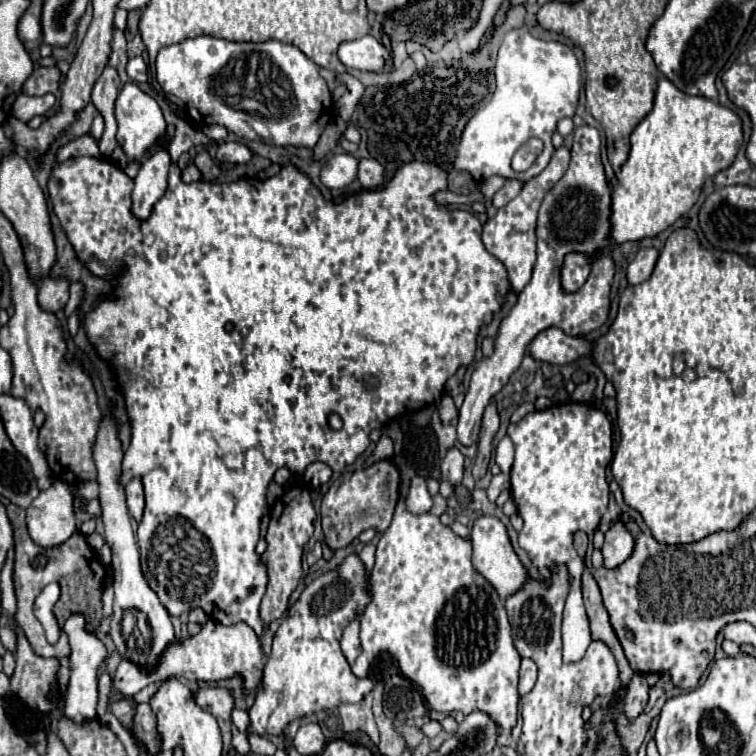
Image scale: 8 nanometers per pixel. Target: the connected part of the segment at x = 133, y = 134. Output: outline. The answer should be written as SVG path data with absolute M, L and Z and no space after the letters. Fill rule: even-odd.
M132 81L126 83L122 87L122 91L118 93L116 121L118 121L118 133L116 133L118 145L124 149L124 153L128 155L130 161L142 161L146 157L148 149L152 149L152 145L156 145L156 141L160 141L166 133L166 121L162 117L158 103ZM126 111L130 111L130 115L124 115Z

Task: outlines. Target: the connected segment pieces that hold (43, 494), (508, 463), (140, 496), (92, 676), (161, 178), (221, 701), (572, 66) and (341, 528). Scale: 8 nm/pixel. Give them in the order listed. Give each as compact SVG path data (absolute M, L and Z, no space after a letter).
M56 481L50 489L40 491L26 511L30 537L42 547L56 547L76 531L74 495L64 481Z
M504 437L500 443L498 443L498 447L496 447L496 463L500 465L500 469L502 469L502 473L510 473L510 469L512 469L512 459L514 459L514 445L512 445L512 441L508 439L508 437Z
M132 479L125 487L126 499L128 499L128 511L132 513L132 517L136 521L140 521L142 517L142 509L144 509L144 491L142 491L142 483L140 479Z
M74 613L68 617L64 631L70 637L70 681L66 689L66 703L64 703L64 715L72 721L80 723L86 719L96 717L96 703L98 703L98 667L108 657L104 643L96 637L94 631L88 629L88 621L84 613Z
M166 145L156 147L146 161L142 163L132 191L132 211L138 219L146 219L154 207L154 203L166 191L166 179L170 169L170 153Z
M216 687L200 689L196 693L196 701L202 709L210 711L216 717L220 731L222 731L222 737L224 737L224 745L226 745L226 749L230 749L230 739L232 739L230 713L232 713L232 707L234 707L232 691L230 689L216 689Z
M520 27L504 37L504 47L498 51L494 75L496 91L490 103L480 107L468 121L454 165L460 171L468 171L478 183L492 175L526 183L536 175L536 169L516 173L510 167L510 159L530 137L540 137L544 145L550 145L558 119L574 115L582 83L578 59L570 47L558 41L536 39L526 27Z
M388 459L374 461L366 469L358 469L354 473L344 473L342 477L338 477L324 495L320 509L324 541L328 543L328 547L334 551L344 549L364 529L370 527L376 527L380 531L388 529L398 503L398 485L400 485L400 473Z

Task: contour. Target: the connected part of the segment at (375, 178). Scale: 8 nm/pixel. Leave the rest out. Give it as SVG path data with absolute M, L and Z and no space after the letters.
M360 159L358 163L358 181L362 183L364 189L374 189L382 183L384 169L378 161L374 159Z

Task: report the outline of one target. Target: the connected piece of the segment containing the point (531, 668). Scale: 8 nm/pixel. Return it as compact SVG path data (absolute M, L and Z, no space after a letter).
M522 659L520 669L520 695L526 695L534 689L536 683L536 663L532 659Z

